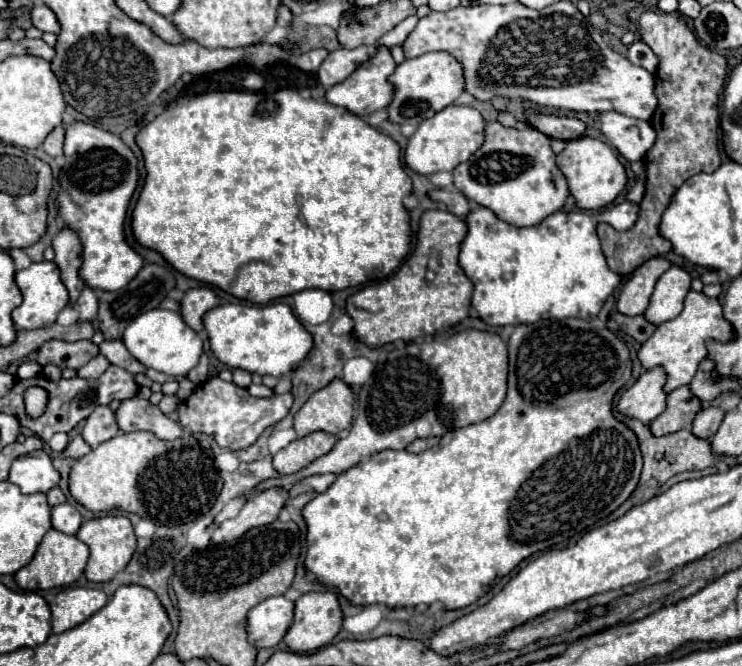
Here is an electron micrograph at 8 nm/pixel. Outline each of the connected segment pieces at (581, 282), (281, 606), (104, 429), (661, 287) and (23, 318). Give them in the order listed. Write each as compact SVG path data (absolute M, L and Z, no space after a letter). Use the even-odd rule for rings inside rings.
M623 201L593 213L557 211L547 219L543 219L539 225L513 227L501 221L491 209L473 205L469 215L465 217L467 235L459 251L459 267L473 281L473 287L475 287L471 307L475 307L483 323L497 325L497 327L529 325L529 323L537 323L539 319L551 319L551 317L553 319L579 317L587 321L597 317L605 299L621 285L621 277L605 265L605 257L603 257L595 227L597 223L609 223L617 231L627 231L637 221L637 215L639 215L639 207L635 203Z
M283 595L269 597L255 605L245 619L247 639L255 649L275 647L293 621L293 601Z
M99 405L87 417L81 435L83 435L85 443L95 449L99 443L103 443L107 439L113 439L117 433L119 433L119 427L117 427L117 421L115 421L113 411L107 405Z
M667 269L657 281L657 287L649 299L649 307L645 309L643 317L653 325L661 325L663 321L677 317L683 309L683 299L689 293L689 287L691 277L683 269Z
M39 261L31 263L27 269L21 269L15 273L15 283L21 289L23 303L13 309L11 317L15 323L15 329L39 329L47 323L53 323L59 315L59 311L69 303L67 289L59 277L59 269L51 261Z

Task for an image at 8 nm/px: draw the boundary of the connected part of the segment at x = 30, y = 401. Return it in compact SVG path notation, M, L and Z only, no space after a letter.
M31 387L25 391L25 407L31 417L39 417L45 411L47 393L41 387Z

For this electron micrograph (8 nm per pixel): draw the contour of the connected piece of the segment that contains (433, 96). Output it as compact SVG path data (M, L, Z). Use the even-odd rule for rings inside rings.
M435 51L435 53L425 53L421 57L415 57L415 59L405 59L389 75L389 83L393 85L393 99L387 105L387 113L389 113L387 119L397 125L401 123L419 125L421 121L433 117L437 111L451 105L465 89L463 67L453 55L445 51Z

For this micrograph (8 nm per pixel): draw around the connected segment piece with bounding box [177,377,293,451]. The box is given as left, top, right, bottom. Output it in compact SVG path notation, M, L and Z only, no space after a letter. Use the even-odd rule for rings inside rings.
M213 377L199 385L189 399L185 399L177 413L179 413L179 423L181 427L189 429L189 433L205 433L215 437L219 447L239 451L257 441L257 437L271 425L279 423L291 409L293 405L293 395L283 393L283 395L271 395L271 397L253 397L249 395L247 389L237 387L235 383L221 381L219 377Z

